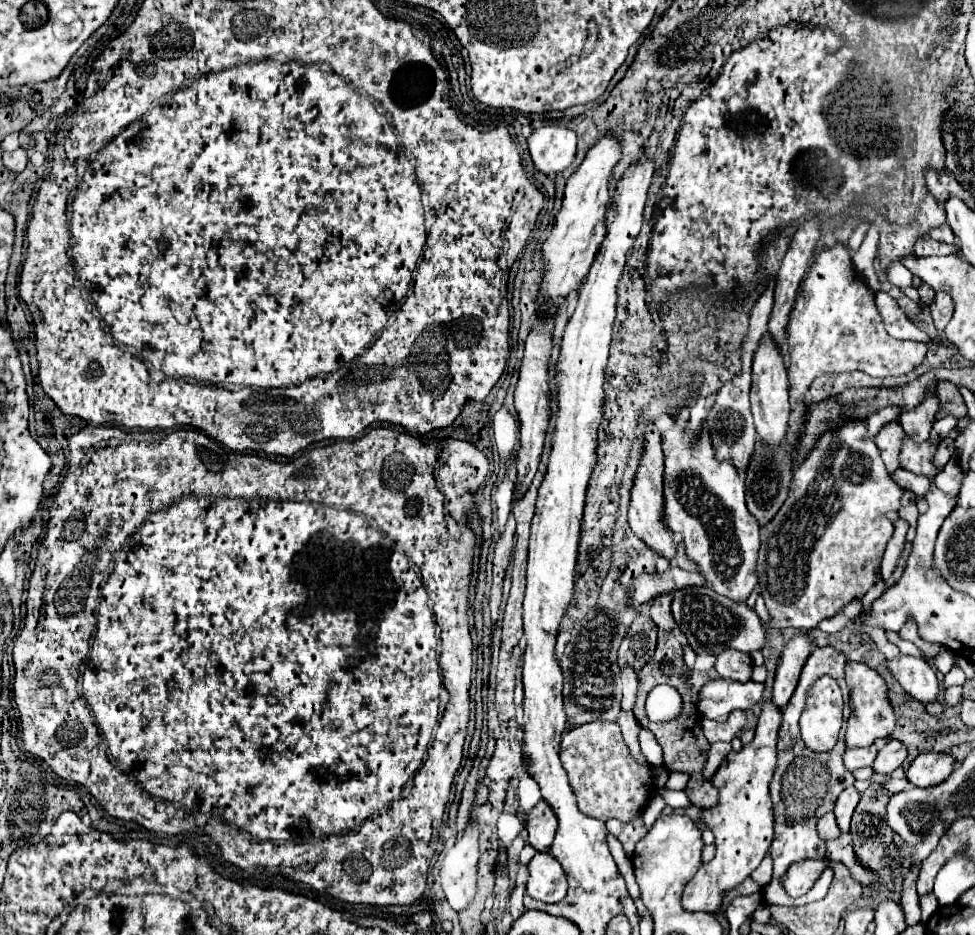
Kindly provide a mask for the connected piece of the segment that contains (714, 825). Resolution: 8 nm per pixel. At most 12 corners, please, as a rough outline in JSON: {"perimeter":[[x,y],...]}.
{"perimeter":[[781,710],[717,768],[701,812],[717,854],[687,882],[685,910],[719,910],[773,842],[769,782]]}

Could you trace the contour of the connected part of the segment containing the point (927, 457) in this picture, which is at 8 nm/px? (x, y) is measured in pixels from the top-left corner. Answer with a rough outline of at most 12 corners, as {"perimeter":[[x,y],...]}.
{"perimeter":[[903,438],[901,468],[935,476],[935,446]]}

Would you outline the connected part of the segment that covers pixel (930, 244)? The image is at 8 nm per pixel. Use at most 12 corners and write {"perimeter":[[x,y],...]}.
{"perimeter":[[917,240],[917,257],[955,254],[959,246],[937,240]]}

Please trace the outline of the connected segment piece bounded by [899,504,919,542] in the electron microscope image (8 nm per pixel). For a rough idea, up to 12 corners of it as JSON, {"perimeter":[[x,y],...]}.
{"perimeter":[[915,504],[899,508],[899,516],[909,522],[907,542],[915,538],[919,516]]}

